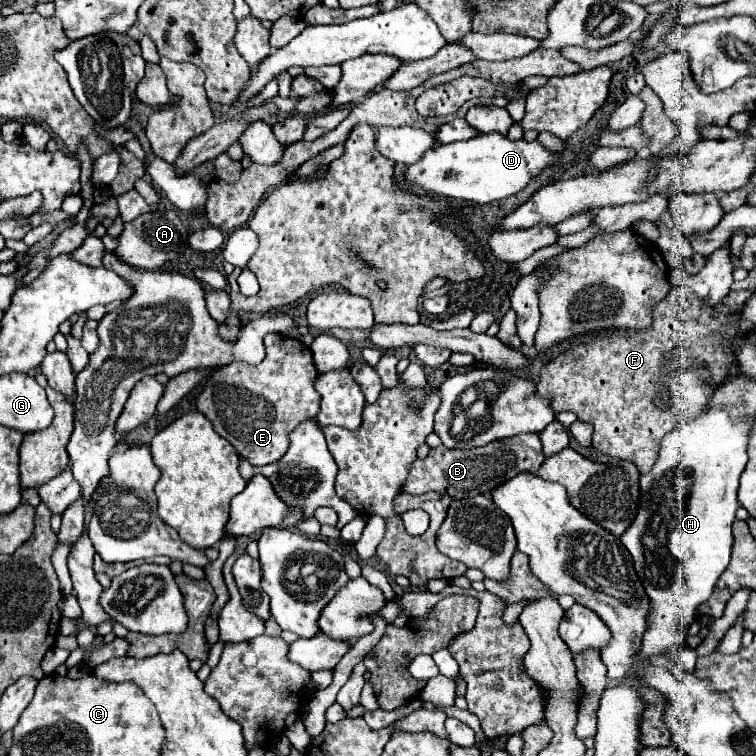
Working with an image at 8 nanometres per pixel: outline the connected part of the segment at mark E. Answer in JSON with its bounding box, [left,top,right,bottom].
[197,334,319,466]

